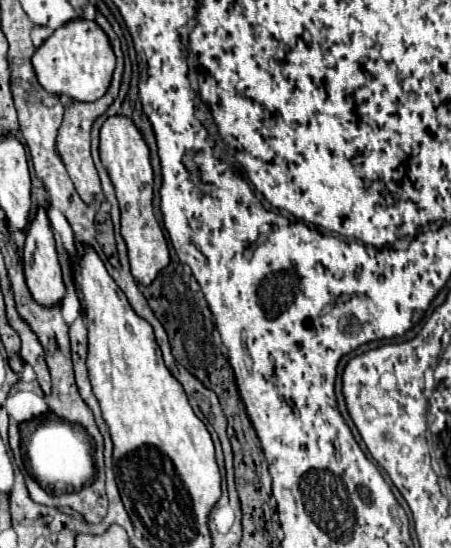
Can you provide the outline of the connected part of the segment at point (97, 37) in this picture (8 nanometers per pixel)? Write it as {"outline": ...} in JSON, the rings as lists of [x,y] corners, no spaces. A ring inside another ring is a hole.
{"outline":[[[75,18],[57,28],[33,56],[33,68],[37,72],[39,84],[51,94],[67,94],[73,100],[91,102],[99,100],[109,84],[115,70],[115,54],[109,42],[109,36],[93,20]]]}

